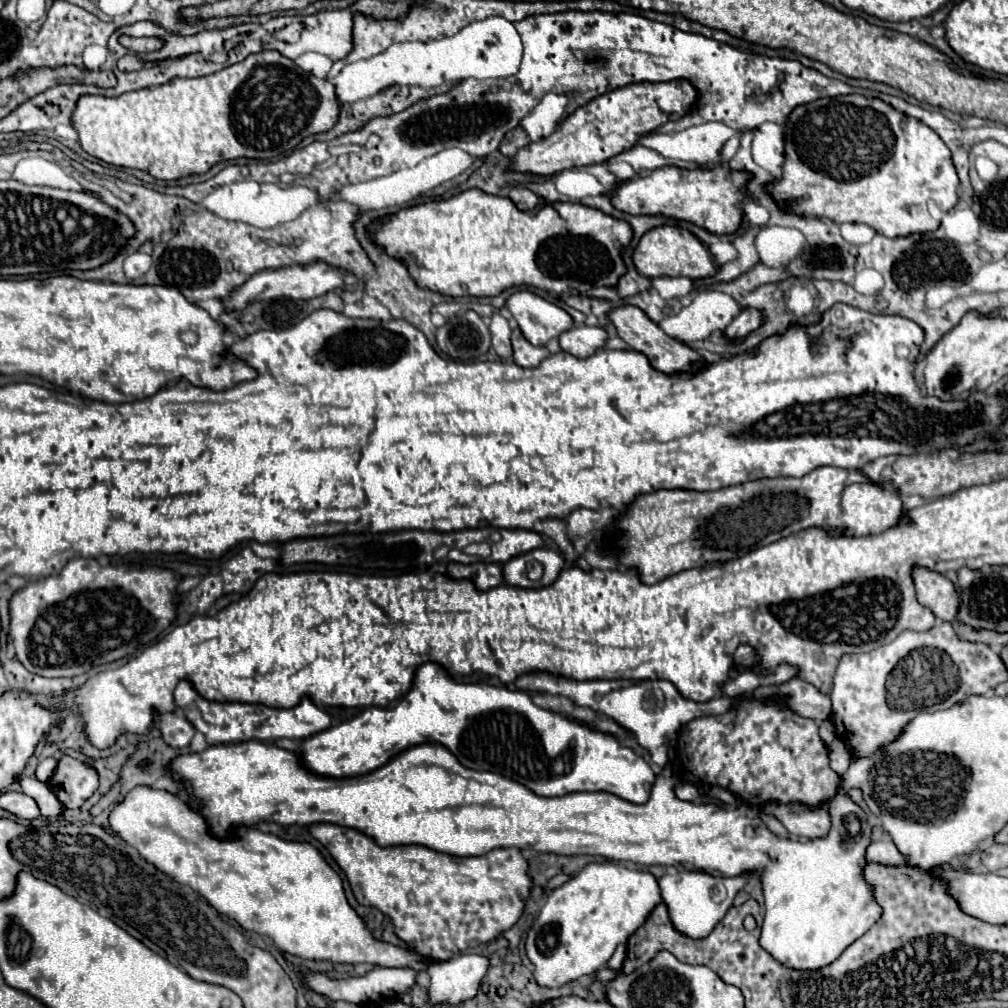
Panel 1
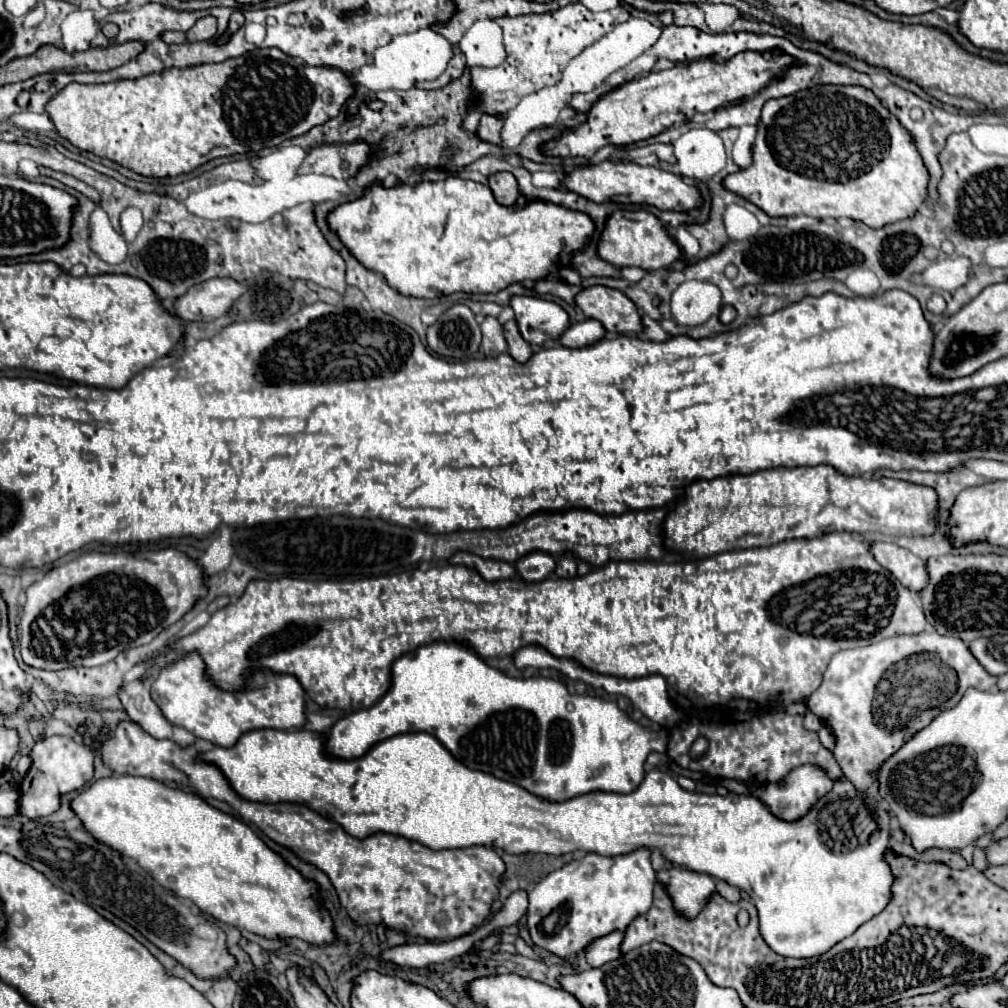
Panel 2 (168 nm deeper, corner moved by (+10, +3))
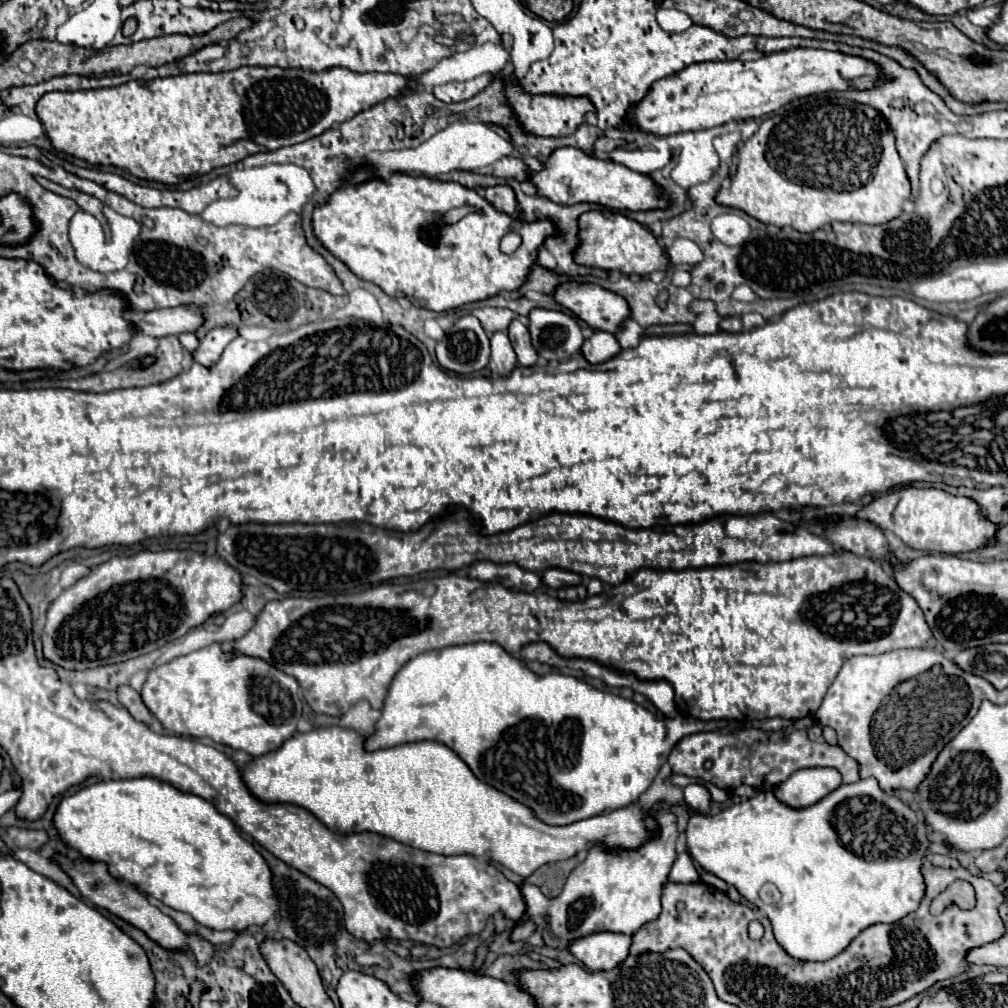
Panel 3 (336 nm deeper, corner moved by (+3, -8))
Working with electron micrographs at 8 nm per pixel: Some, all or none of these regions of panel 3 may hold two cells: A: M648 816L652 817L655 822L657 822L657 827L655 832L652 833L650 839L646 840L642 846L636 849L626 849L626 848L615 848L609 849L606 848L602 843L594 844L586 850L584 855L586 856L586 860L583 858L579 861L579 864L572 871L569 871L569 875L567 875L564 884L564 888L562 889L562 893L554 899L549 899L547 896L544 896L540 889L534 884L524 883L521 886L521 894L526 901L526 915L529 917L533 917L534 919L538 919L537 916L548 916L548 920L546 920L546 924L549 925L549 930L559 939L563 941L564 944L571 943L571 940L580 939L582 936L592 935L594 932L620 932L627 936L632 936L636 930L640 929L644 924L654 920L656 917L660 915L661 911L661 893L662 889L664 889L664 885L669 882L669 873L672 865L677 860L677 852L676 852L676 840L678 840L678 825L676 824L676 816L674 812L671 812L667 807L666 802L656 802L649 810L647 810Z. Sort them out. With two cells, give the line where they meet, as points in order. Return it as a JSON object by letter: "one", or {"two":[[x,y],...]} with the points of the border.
{"A":"one"}

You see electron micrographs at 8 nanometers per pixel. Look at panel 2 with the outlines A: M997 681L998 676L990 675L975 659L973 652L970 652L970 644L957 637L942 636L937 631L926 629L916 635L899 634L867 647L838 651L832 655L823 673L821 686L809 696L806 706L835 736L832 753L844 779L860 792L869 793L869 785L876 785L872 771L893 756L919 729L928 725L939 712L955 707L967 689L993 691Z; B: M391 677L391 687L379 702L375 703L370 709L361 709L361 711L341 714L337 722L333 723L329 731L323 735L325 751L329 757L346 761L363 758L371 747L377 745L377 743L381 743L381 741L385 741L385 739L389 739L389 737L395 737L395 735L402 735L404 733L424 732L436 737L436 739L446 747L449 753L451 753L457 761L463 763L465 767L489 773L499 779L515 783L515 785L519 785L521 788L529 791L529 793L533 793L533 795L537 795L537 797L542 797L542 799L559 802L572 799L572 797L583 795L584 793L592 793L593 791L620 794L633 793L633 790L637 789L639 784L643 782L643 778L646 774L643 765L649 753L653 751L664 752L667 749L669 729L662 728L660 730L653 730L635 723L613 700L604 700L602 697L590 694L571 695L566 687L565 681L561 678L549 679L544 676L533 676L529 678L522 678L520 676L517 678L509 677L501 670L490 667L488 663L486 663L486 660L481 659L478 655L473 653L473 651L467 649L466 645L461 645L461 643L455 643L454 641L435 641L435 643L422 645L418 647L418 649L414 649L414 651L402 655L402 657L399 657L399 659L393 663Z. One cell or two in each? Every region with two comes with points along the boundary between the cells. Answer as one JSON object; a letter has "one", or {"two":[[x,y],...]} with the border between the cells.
{"A":"one","B":"one"}

